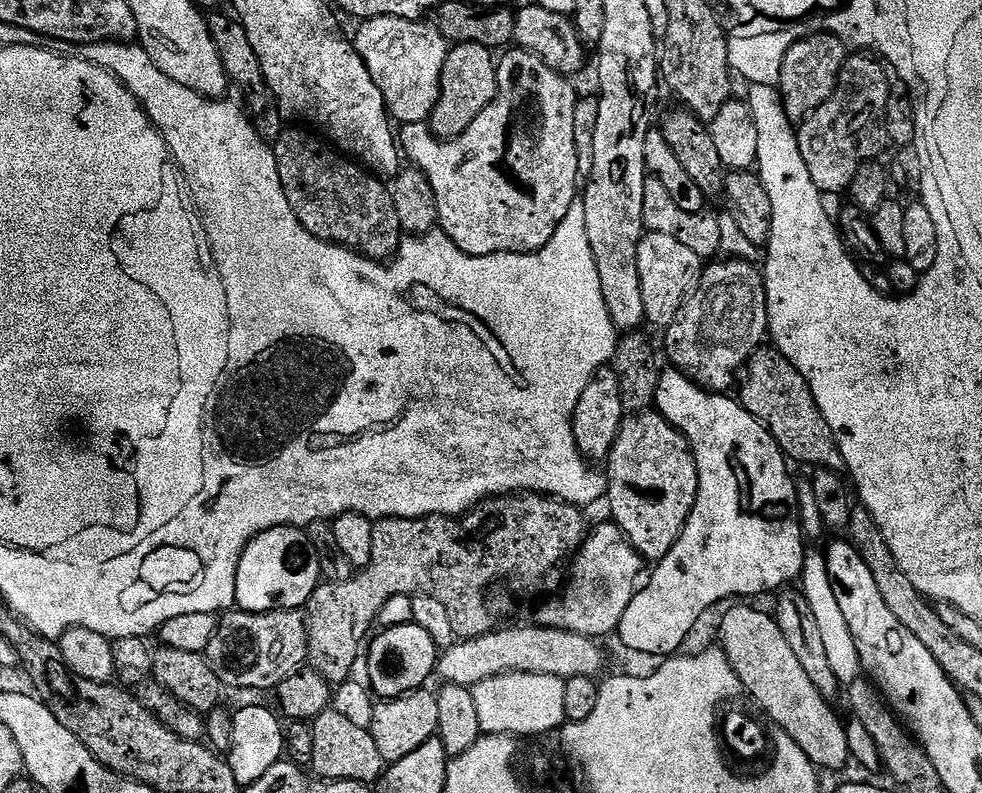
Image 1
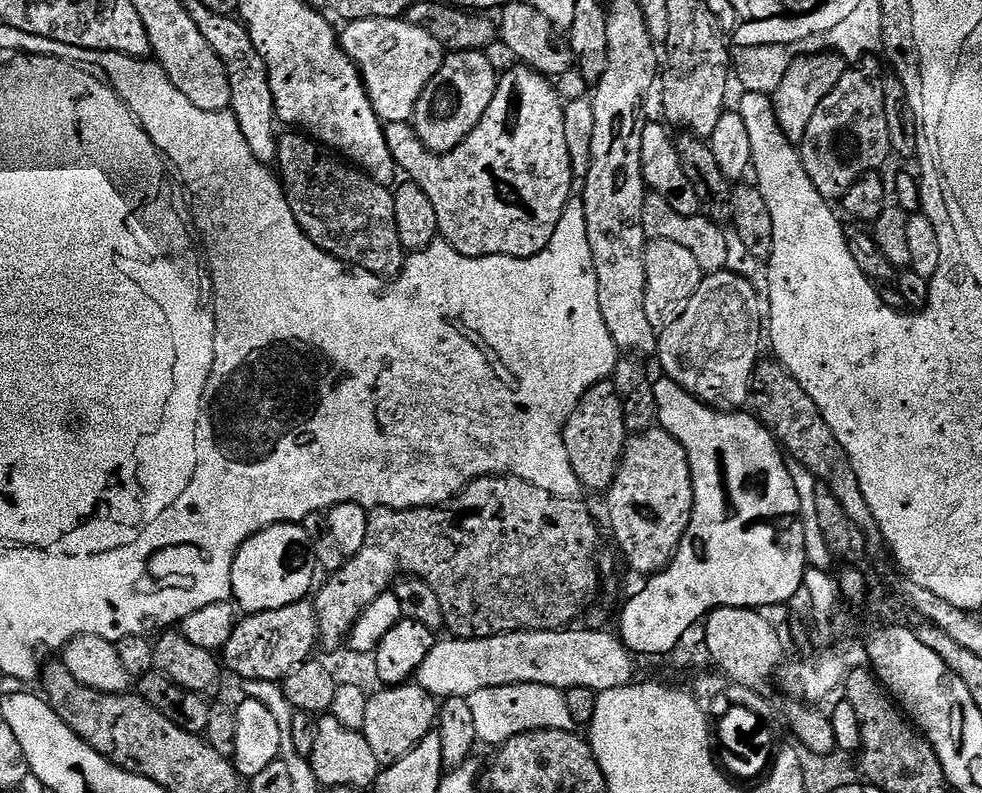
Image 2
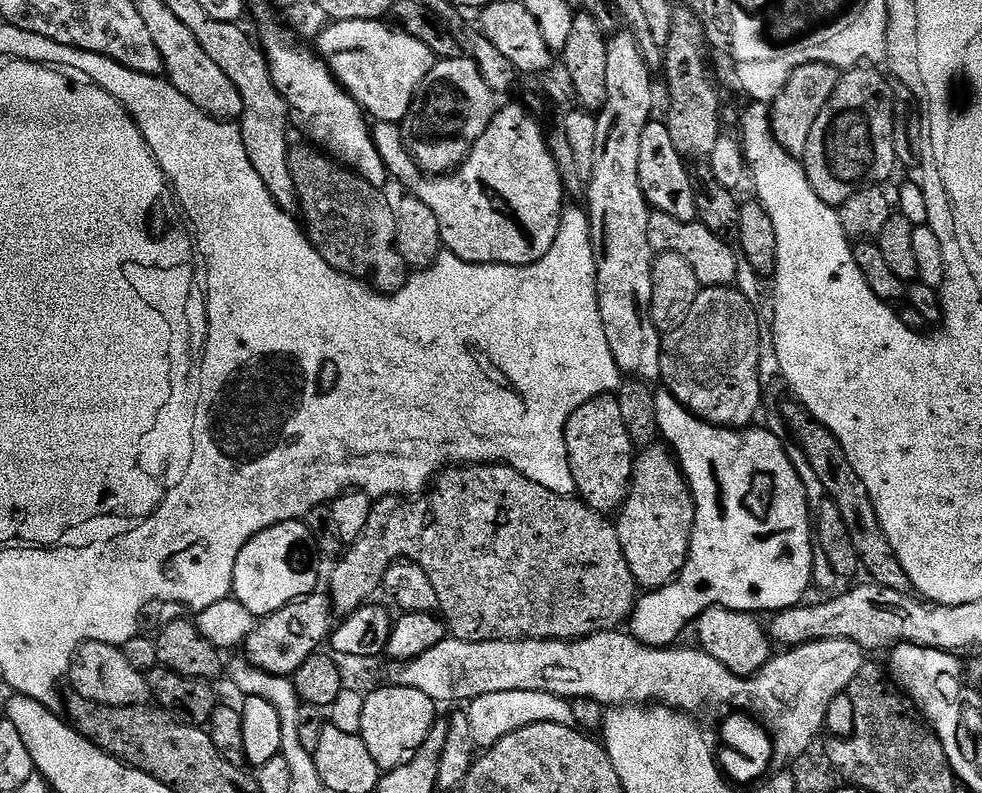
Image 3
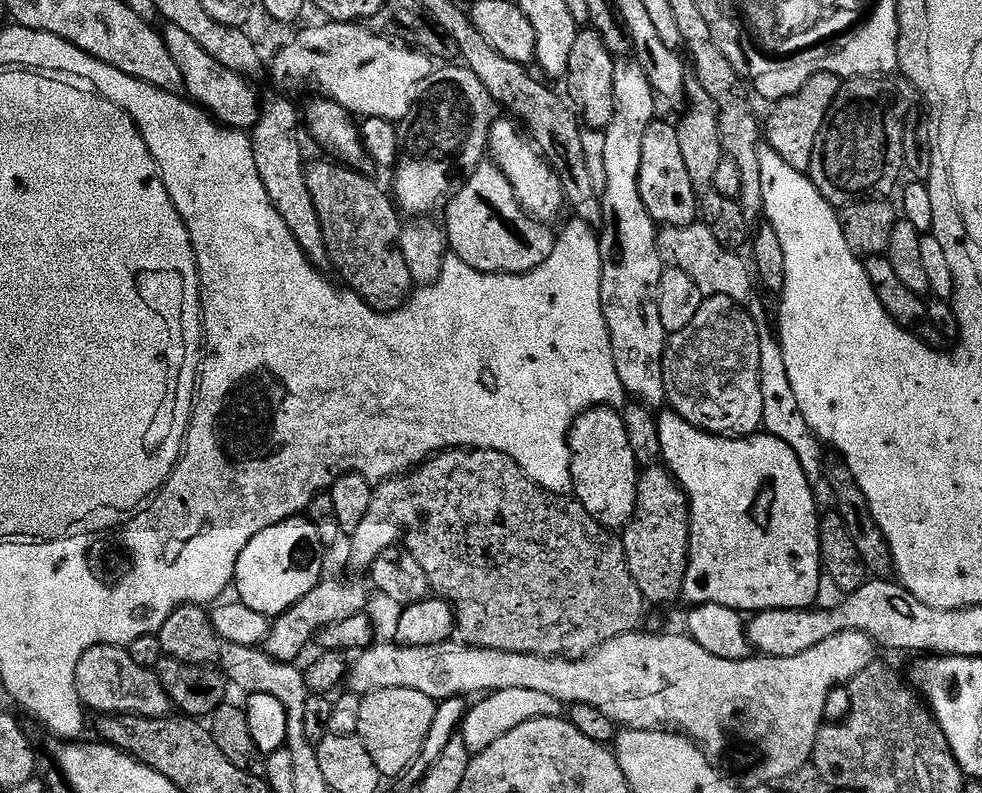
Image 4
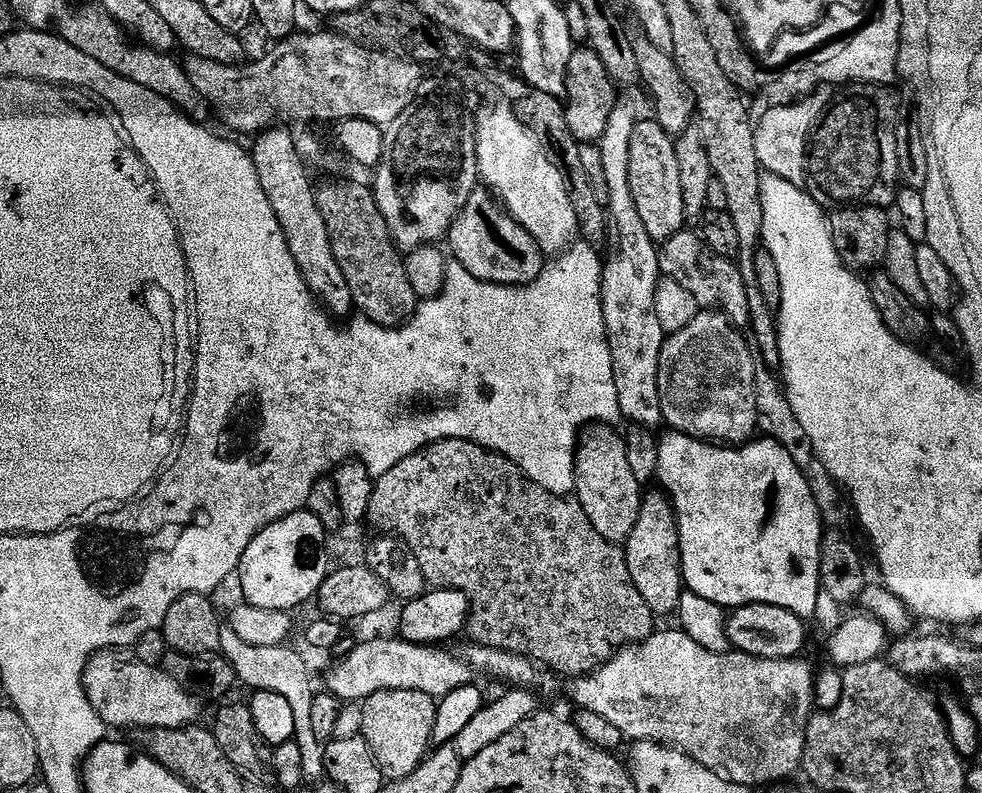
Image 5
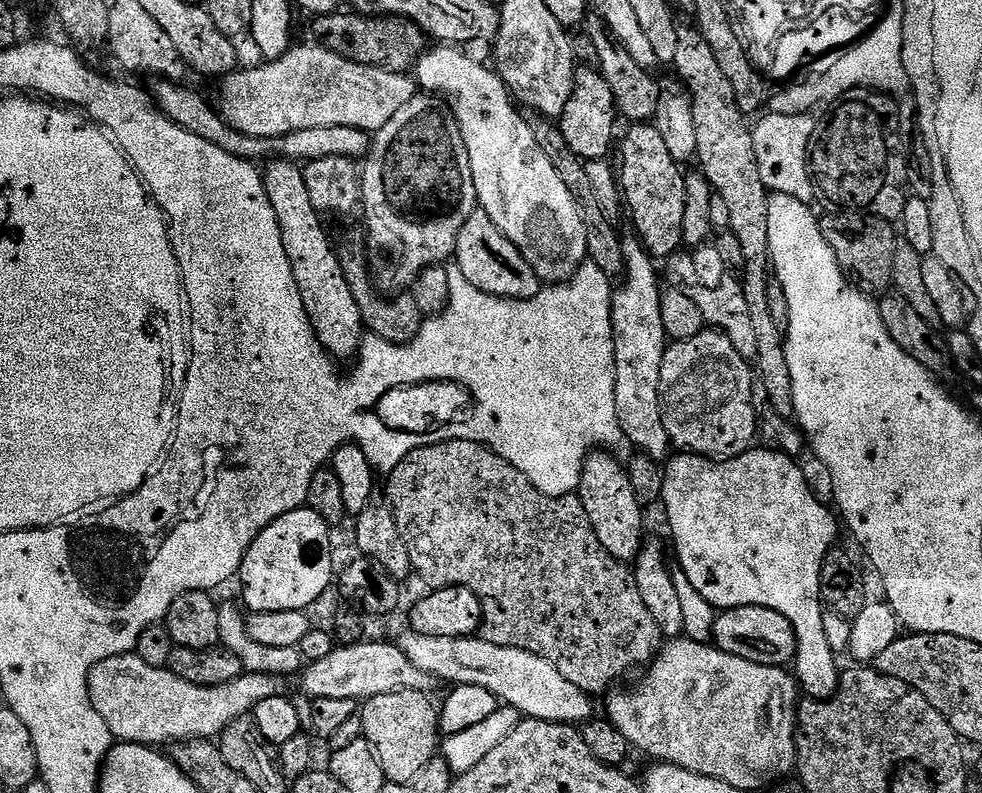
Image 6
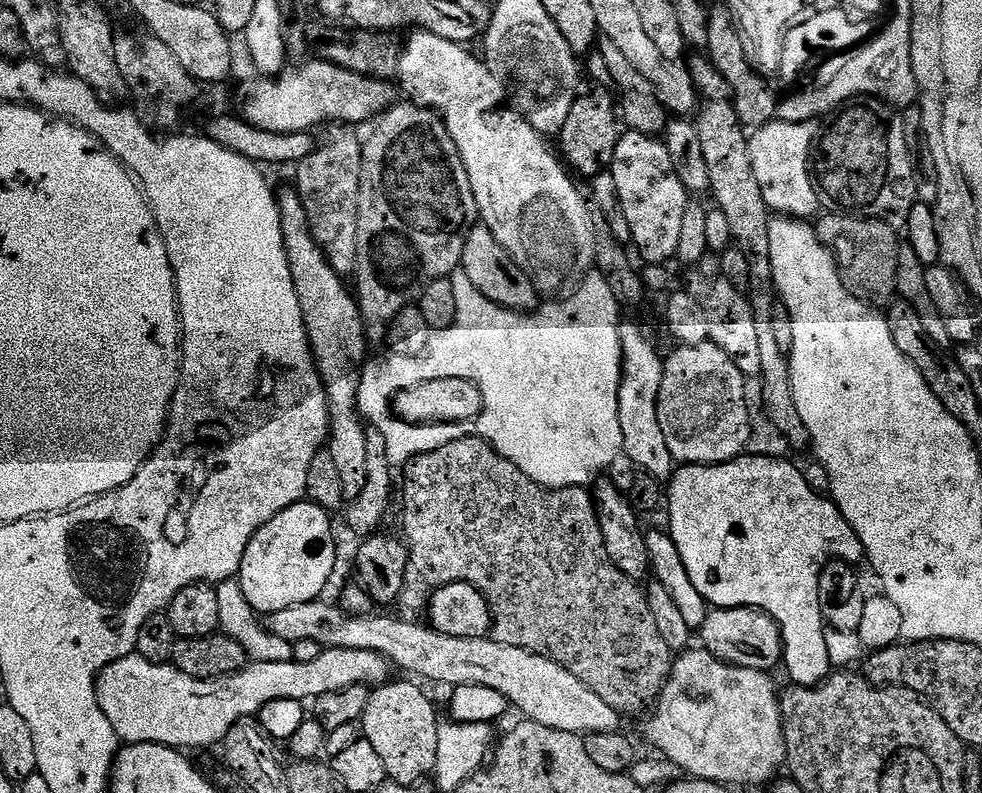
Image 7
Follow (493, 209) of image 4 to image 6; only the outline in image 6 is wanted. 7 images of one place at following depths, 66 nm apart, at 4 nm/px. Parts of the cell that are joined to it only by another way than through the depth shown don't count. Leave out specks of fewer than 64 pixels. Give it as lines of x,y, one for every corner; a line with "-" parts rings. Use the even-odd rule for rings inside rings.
482,210
470,214
466,226
462,226
454,264
462,270
462,274
466,274
466,282
470,282
470,286
478,286
478,290
498,298
532,300
542,287
538,274
534,274
530,262
526,262
518,246
514,246
514,242
510,242
510,238
506,238
506,234
502,234
502,230
498,230
498,226
494,226

